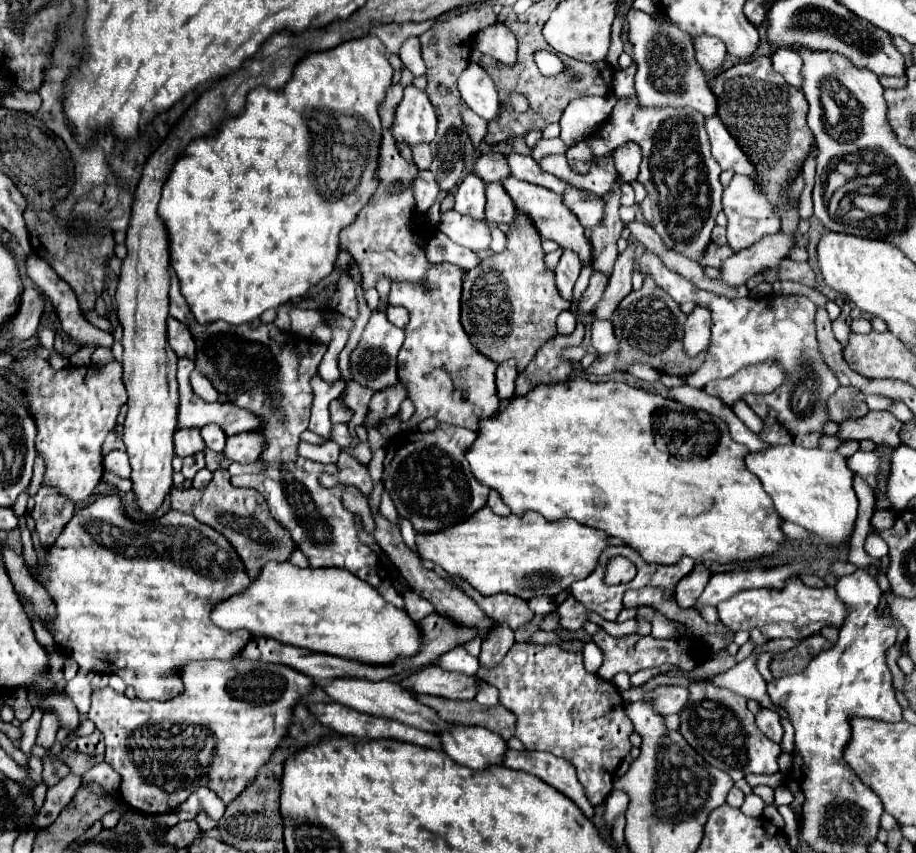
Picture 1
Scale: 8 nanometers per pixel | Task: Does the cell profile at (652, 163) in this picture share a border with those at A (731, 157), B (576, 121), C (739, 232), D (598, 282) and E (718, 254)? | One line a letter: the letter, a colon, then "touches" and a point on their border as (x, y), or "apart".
A: touches (710, 146)
B: touches (609, 115)
C: touches (721, 199)
D: apart
E: touches (704, 252)

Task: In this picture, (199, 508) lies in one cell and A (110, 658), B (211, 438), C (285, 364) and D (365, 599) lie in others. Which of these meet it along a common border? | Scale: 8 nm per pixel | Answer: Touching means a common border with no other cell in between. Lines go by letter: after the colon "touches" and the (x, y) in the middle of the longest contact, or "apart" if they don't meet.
A: touches (221, 534)
B: apart
C: touches (268, 509)
D: touches (264, 566)

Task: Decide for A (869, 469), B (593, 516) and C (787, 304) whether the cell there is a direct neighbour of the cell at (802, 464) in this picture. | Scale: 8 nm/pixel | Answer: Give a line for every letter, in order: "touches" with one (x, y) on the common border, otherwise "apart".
A: touches (849, 468)
B: touches (761, 486)
C: touches (795, 444)

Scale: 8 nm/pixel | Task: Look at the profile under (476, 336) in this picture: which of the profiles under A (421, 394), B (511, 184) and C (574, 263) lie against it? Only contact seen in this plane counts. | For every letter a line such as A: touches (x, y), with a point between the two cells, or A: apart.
A: touches (466, 330)
B: touches (532, 222)
C: touches (558, 290)

